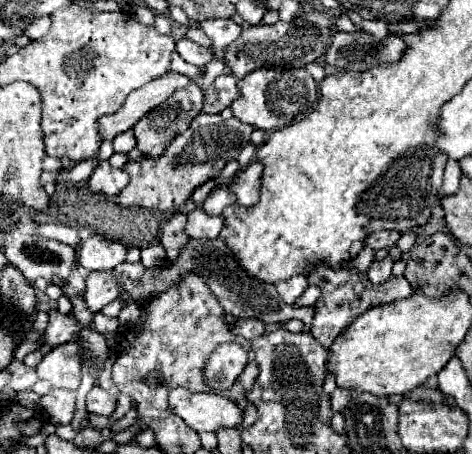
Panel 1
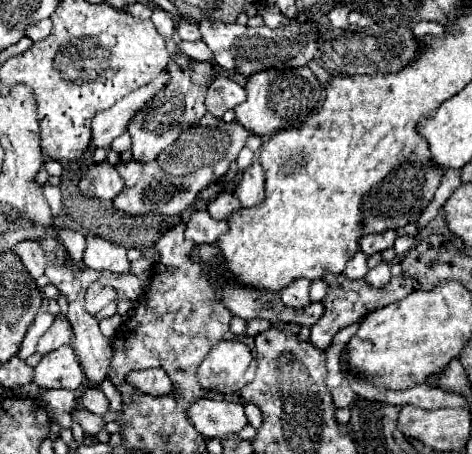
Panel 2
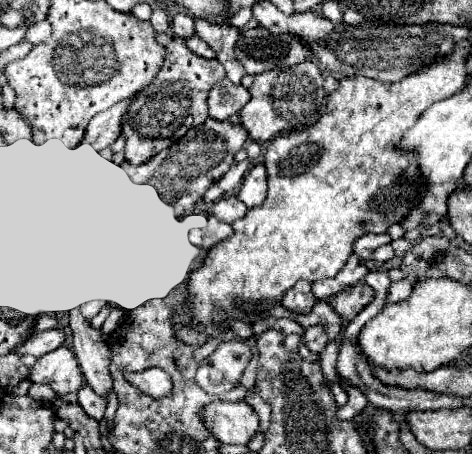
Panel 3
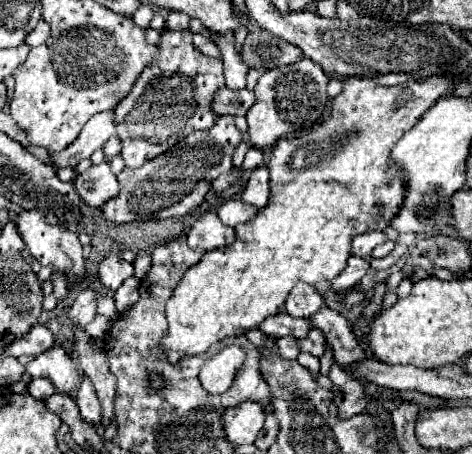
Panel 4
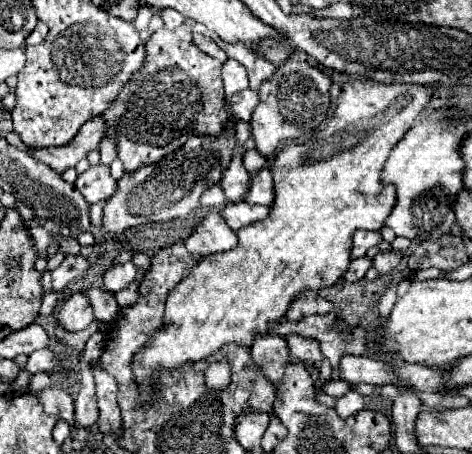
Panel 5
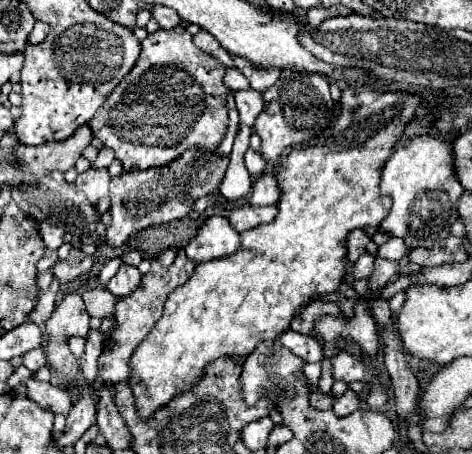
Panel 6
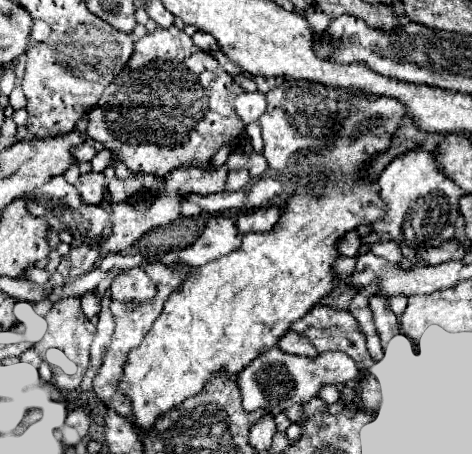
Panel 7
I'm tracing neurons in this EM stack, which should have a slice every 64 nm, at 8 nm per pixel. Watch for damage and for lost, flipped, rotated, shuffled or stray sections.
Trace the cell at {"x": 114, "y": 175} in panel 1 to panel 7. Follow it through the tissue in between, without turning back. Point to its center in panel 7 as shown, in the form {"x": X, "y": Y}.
{"x": 90, "y": 187}

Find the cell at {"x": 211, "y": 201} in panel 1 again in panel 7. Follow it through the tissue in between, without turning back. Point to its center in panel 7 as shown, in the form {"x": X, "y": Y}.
{"x": 263, "y": 221}

